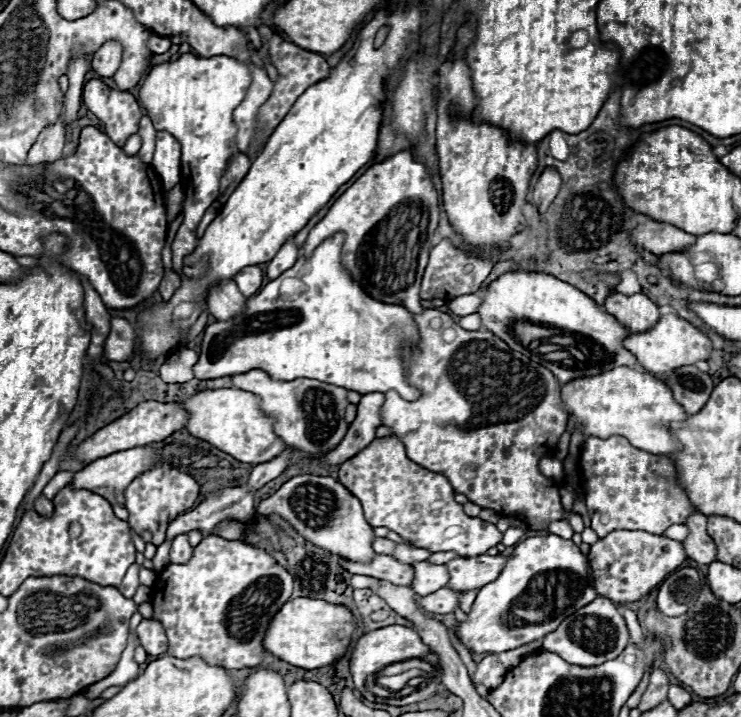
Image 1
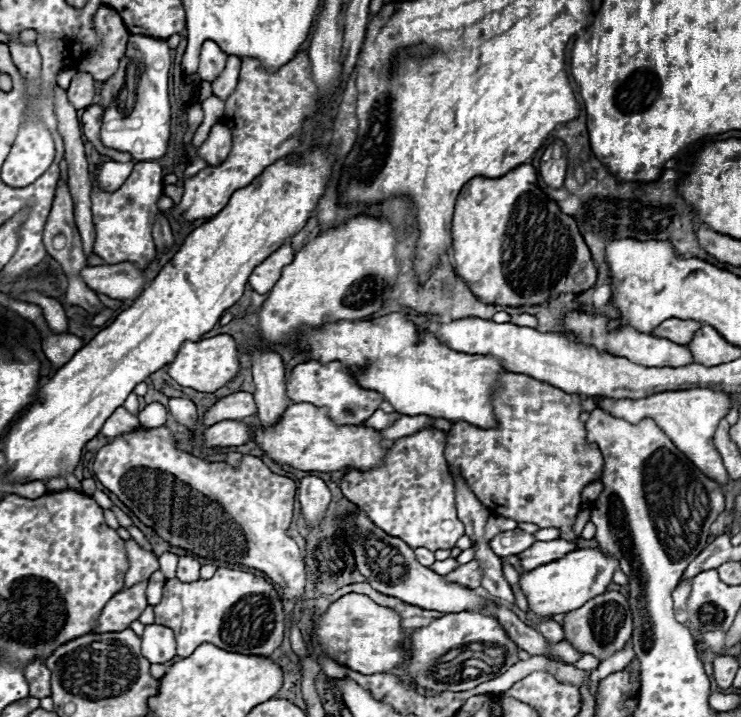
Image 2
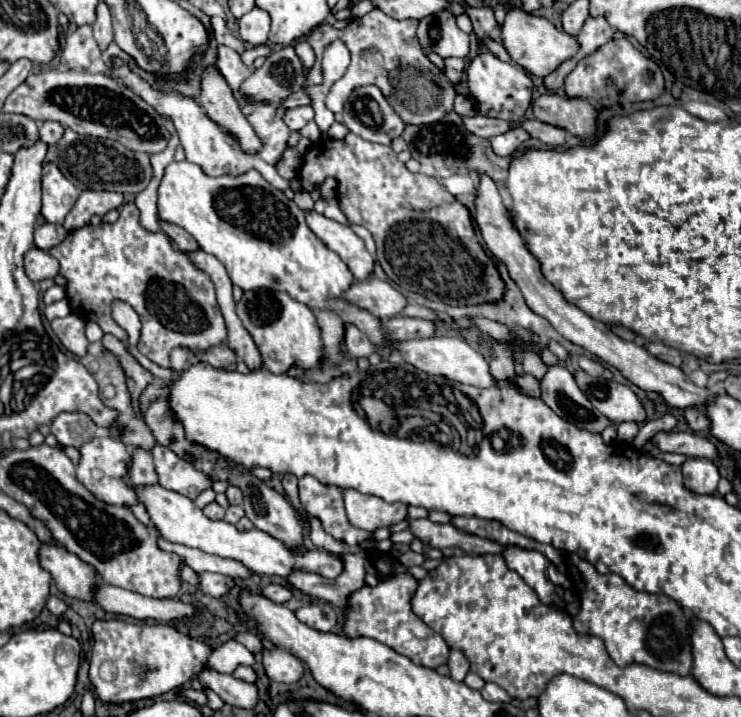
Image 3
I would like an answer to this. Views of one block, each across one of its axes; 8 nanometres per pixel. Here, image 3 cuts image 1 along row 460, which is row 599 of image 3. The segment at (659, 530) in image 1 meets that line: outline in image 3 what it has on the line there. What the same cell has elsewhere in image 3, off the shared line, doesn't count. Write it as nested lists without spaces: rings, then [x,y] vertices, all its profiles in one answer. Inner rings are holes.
[[[578,554],[568,556],[568,572],[572,580],[580,580],[584,584],[582,608],[580,608],[580,614],[574,618],[574,628],[582,634],[600,636],[604,640],[604,646],[610,658],[618,666],[628,666],[628,664],[638,662],[656,670],[678,672],[680,676],[690,674],[692,670],[692,646],[690,646],[692,614],[688,610],[684,610],[682,606],[678,606],[676,600],[664,594],[648,594],[648,592],[638,592],[630,588],[618,574],[600,574],[590,562],[582,560]]]

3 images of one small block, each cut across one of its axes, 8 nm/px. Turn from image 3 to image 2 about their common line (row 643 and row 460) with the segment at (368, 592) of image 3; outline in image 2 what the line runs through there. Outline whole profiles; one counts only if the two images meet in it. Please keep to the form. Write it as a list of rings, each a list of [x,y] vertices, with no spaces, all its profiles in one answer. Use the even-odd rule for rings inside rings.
[[[424,428],[412,436],[404,436],[396,440],[392,446],[388,446],[384,454],[384,462],[372,470],[346,470],[342,476],[340,488],[344,496],[354,502],[360,510],[364,510],[378,528],[382,528],[386,534],[396,536],[404,540],[410,548],[454,548],[454,542],[464,536],[464,524],[456,516],[456,504],[454,504],[454,480],[446,468],[444,458],[444,446],[446,446],[446,434],[442,430]]]

